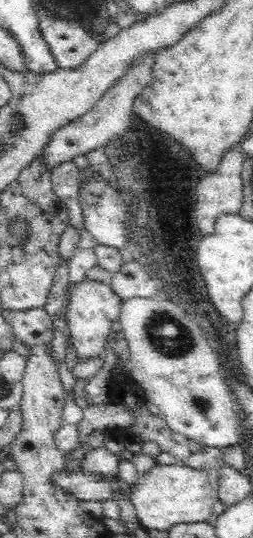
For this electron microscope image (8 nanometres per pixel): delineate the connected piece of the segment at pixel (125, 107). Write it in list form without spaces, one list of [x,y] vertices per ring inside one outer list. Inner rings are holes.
[[[149,54],[141,60],[137,60],[137,64],[121,80],[117,80],[117,84],[111,86],[87,114],[73,120],[67,126],[57,129],[39,154],[40,158],[43,158],[43,165],[48,166],[48,169],[51,170],[62,162],[72,161],[80,154],[87,154],[92,150],[105,146],[115,136],[126,133],[132,120],[134,100],[141,92],[141,89],[151,80],[154,56],[155,54]]]

